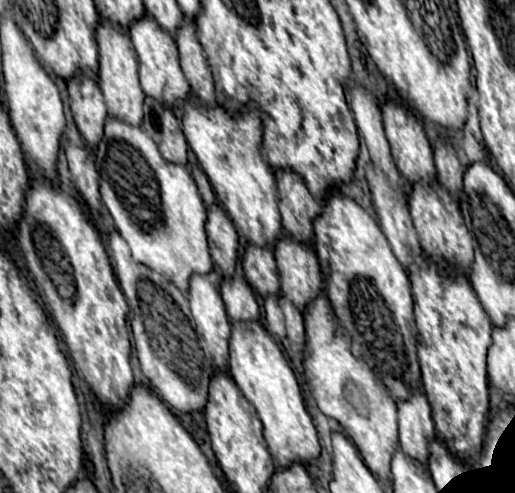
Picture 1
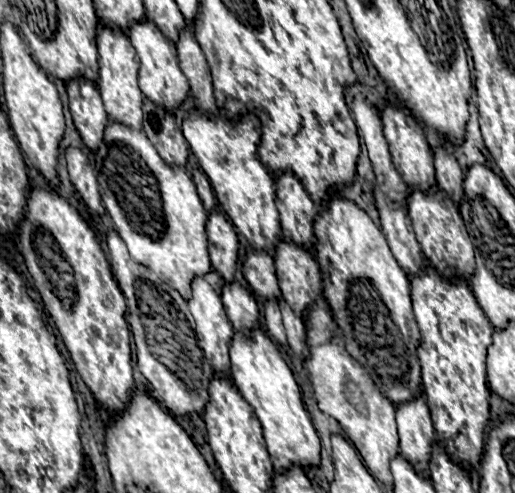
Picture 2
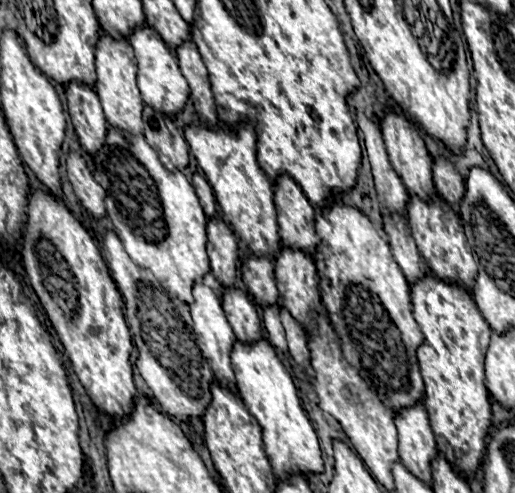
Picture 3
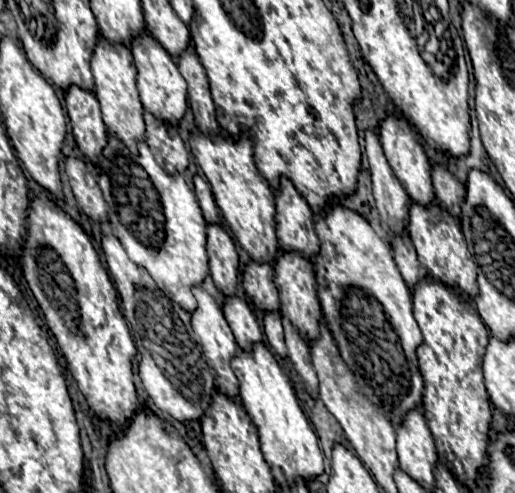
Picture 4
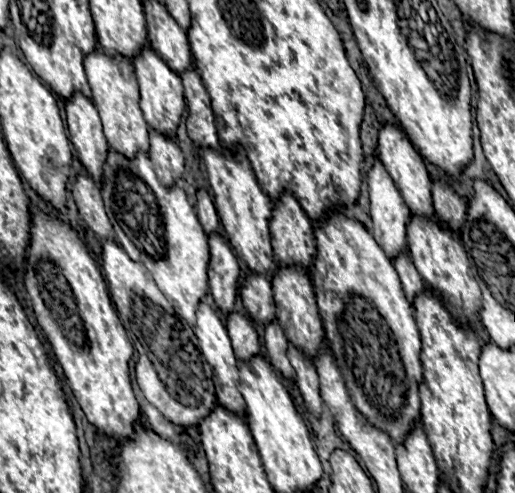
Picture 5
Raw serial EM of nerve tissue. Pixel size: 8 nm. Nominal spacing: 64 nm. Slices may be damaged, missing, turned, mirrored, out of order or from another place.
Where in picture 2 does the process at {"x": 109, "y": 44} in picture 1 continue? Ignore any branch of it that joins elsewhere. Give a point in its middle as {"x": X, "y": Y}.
{"x": 119, "y": 65}

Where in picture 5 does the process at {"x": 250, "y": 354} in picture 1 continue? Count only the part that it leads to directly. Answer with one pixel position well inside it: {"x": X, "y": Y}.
{"x": 284, "y": 443}

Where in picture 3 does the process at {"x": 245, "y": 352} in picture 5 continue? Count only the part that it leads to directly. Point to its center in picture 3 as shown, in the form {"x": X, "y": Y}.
{"x": 244, "y": 319}

